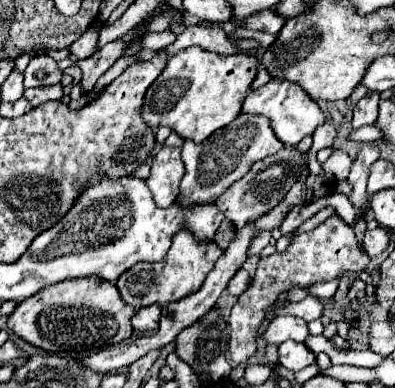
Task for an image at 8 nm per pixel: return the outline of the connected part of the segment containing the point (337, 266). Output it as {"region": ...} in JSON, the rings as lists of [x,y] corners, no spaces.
{"region":[[[331,215],[327,221],[317,225],[307,233],[297,233],[291,245],[283,253],[273,253],[269,257],[259,259],[257,273],[251,287],[239,295],[231,317],[229,317],[229,344],[230,358],[240,364],[253,356],[257,351],[259,327],[265,319],[265,311],[269,305],[277,301],[277,297],[291,287],[309,288],[317,282],[328,282],[335,279],[341,271],[365,271],[369,263],[367,253],[357,247],[357,239],[353,227],[349,227],[339,215]]]}

